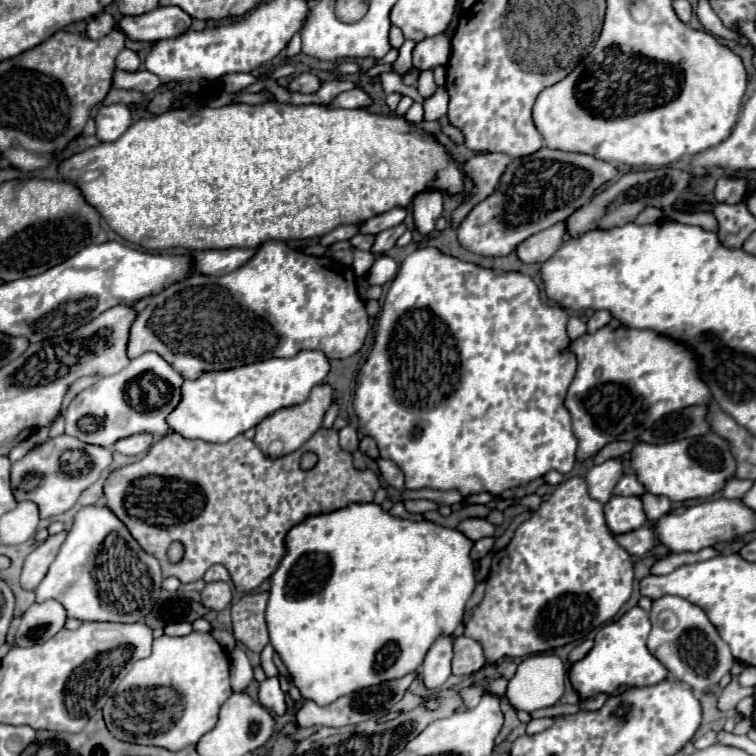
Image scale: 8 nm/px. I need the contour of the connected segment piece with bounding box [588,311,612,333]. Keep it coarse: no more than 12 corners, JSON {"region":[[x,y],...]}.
{"region":[[596,315],[588,319],[588,333],[606,327],[612,317]]}

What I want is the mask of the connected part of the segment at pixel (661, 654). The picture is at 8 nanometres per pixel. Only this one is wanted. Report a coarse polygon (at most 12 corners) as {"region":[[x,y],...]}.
{"region":[[674,595],[652,601],[648,647],[694,691],[734,657],[706,613]]}

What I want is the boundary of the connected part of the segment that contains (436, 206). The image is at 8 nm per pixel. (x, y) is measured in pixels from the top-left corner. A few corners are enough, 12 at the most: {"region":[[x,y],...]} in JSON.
{"region":[[426,189],[412,201],[414,223],[428,235],[442,213],[442,191]]}

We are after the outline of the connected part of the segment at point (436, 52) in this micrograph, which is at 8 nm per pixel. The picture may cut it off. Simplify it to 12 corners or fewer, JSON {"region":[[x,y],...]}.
{"region":[[440,33],[416,43],[414,67],[446,65],[450,39]]}

